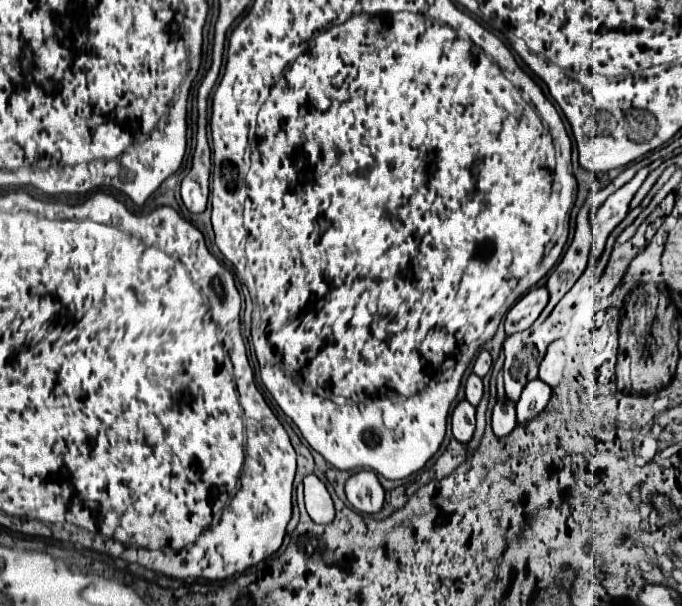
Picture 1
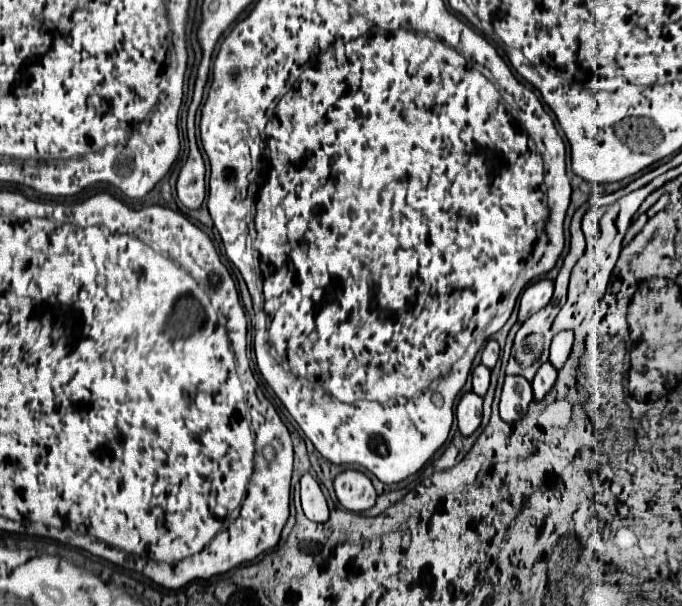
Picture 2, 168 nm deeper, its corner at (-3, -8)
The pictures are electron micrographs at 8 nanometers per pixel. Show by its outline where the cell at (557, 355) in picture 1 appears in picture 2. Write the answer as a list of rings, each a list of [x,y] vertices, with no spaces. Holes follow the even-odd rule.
[[[561,330],[559,334],[555,334],[553,342],[551,342],[551,358],[555,368],[561,368],[565,364],[565,360],[569,358],[573,346],[573,330]]]

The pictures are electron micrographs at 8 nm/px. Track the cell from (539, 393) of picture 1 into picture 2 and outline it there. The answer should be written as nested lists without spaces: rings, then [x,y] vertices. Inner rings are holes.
[[[545,362],[541,364],[541,368],[537,370],[535,378],[533,378],[533,394],[535,394],[535,400],[541,400],[555,384],[555,378],[557,378],[557,370],[551,362]]]

